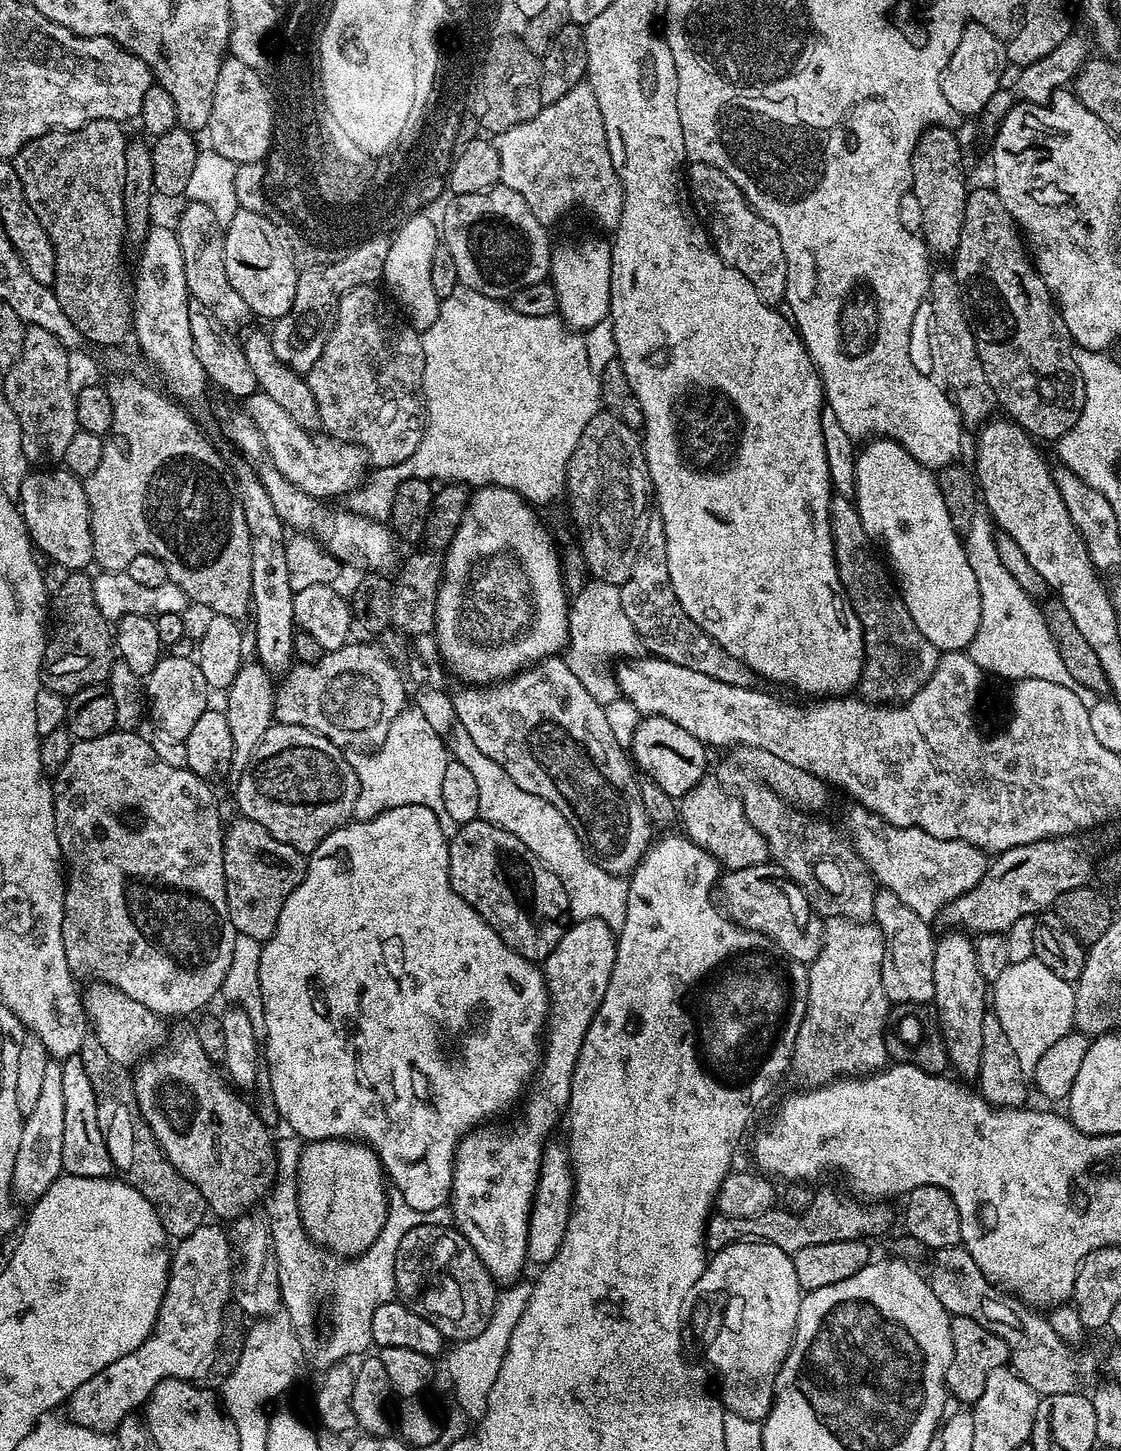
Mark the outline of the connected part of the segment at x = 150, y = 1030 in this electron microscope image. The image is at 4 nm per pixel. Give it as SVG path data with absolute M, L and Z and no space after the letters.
M96 982L88 986L88 989L83 989L82 999L91 1035L102 1042L106 1054L110 1054L115 1064L135 1066L145 1054L151 1053L161 1043L159 1040L164 1036L164 1028L160 1025L163 1024L161 1017L142 1006L142 1002L134 1002L134 998L122 994L117 988Z

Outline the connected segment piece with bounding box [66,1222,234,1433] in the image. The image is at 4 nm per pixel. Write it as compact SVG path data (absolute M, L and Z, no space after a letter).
M206 1222L194 1234L183 1237L175 1245L168 1265L168 1289L162 1298L158 1318L152 1333L130 1354L110 1362L106 1370L98 1370L94 1378L82 1382L67 1401L71 1419L107 1433L120 1424L122 1418L131 1416L148 1403L154 1386L163 1380L187 1380L201 1371L212 1358L222 1326L222 1314L232 1294L234 1253L232 1241L222 1227L215 1228Z

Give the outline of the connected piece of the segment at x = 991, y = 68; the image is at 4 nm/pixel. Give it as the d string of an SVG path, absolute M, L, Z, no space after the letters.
M969 22L962 30L962 38L956 40L958 46L954 54L950 54L950 62L940 72L940 89L942 98L954 106L954 110L961 117L979 117L983 112L986 102L994 98L994 94L1002 87L1000 80L1006 69L1006 44L1001 37L996 36L986 26Z

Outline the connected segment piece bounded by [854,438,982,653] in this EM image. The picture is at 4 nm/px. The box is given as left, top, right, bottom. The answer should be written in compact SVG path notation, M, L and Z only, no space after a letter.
M872 438L856 453L854 503L862 518L862 526L866 526L866 534L882 552L884 547L883 555L898 581L898 591L904 597L906 610L910 610L910 618L914 618L914 626L918 626L941 653L967 649L978 634L982 602L961 533L956 532L950 522L950 510L946 510L946 502L942 502L942 490L936 476L923 468L898 441Z

